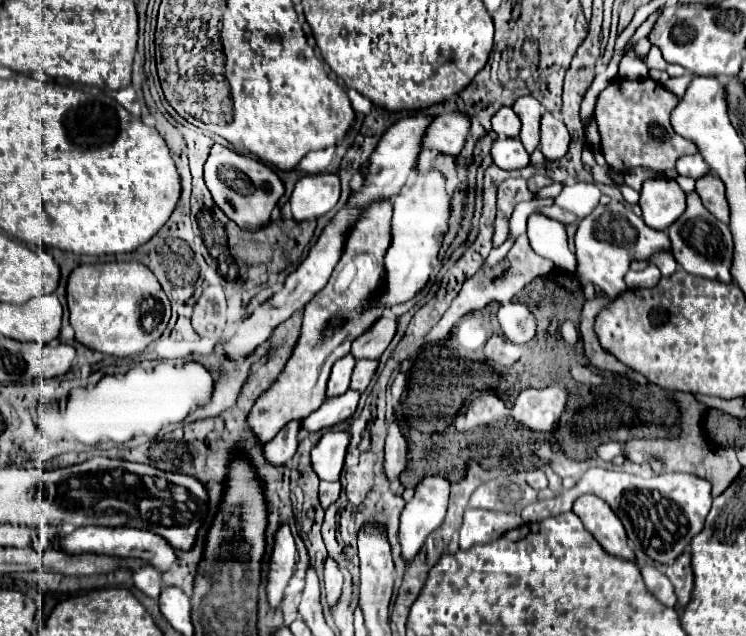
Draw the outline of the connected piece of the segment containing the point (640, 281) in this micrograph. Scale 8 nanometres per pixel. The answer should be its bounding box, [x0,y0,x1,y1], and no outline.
[625,264,661,288]

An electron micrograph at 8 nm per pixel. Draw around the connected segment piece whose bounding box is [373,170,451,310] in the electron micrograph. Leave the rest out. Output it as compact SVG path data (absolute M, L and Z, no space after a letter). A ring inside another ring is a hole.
M439 170L419 172L415 182L405 188L399 196L391 198L393 202L393 220L391 220L391 246L385 254L385 292L373 300L375 304L383 304L383 308L391 308L393 304L403 304L415 298L427 284L433 266L431 260L437 258L443 238L449 230L449 214L451 214L451 194L445 188L445 176ZM421 174L429 174L429 186L421 190Z

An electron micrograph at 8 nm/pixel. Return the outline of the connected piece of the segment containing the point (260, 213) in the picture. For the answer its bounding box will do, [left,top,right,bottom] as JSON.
[205,146,285,230]

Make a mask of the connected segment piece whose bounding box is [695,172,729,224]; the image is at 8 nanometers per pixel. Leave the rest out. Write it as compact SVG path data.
M709 172L709 174L701 176L701 180L697 180L695 190L701 196L705 208L715 218L729 224L729 204L727 204L727 198L725 198L725 186L723 186L721 178Z

